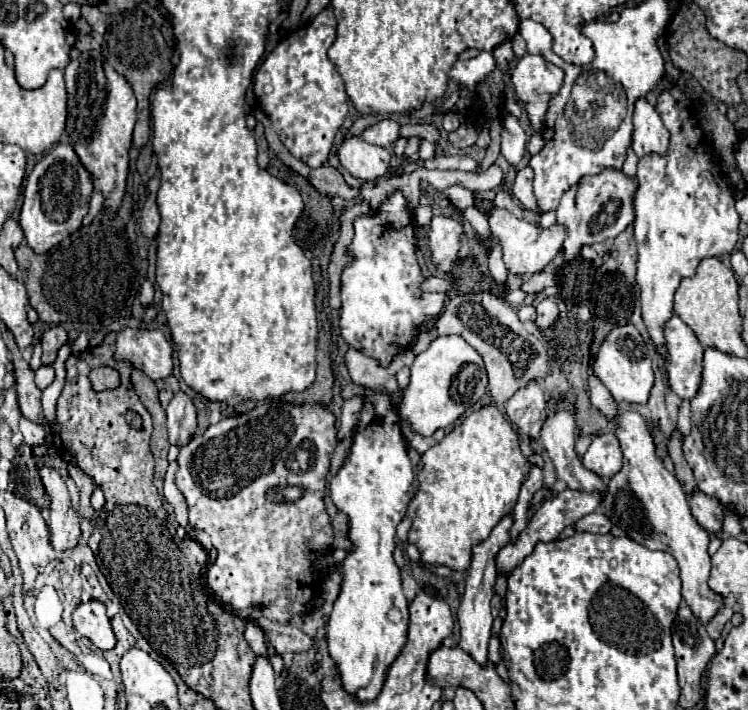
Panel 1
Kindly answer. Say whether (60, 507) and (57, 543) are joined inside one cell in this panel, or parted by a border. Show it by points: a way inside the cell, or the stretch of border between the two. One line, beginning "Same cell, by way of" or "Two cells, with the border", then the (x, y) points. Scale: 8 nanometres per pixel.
Same cell, by way of (58, 525)

